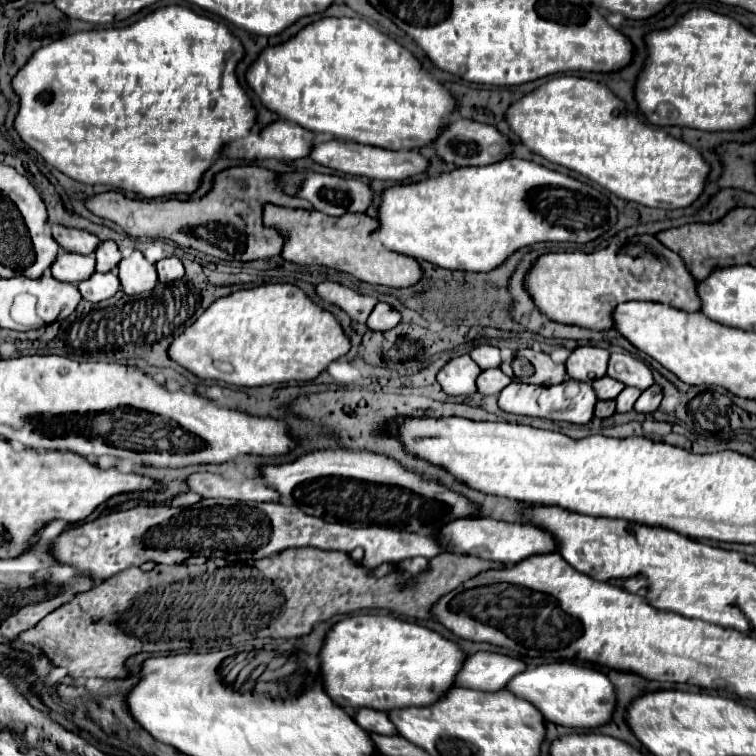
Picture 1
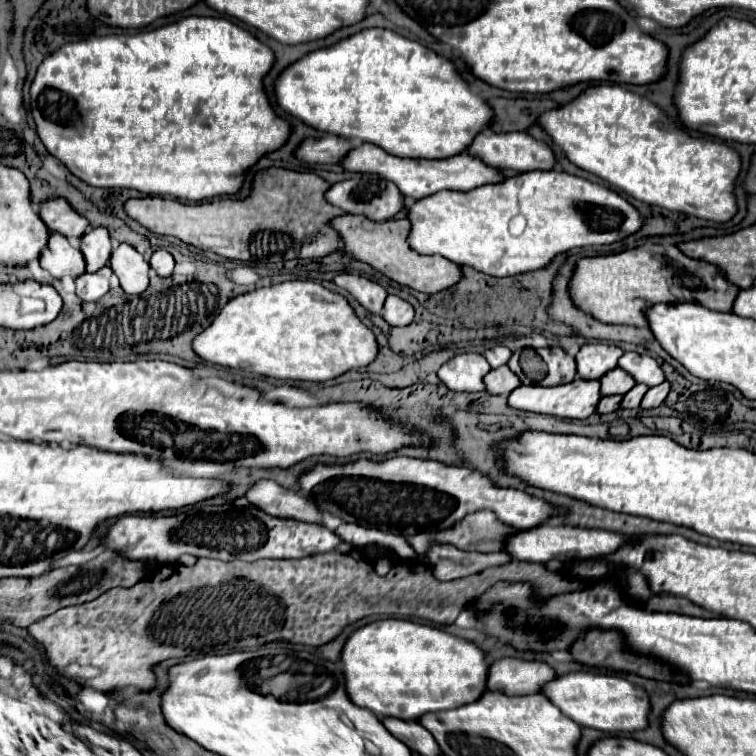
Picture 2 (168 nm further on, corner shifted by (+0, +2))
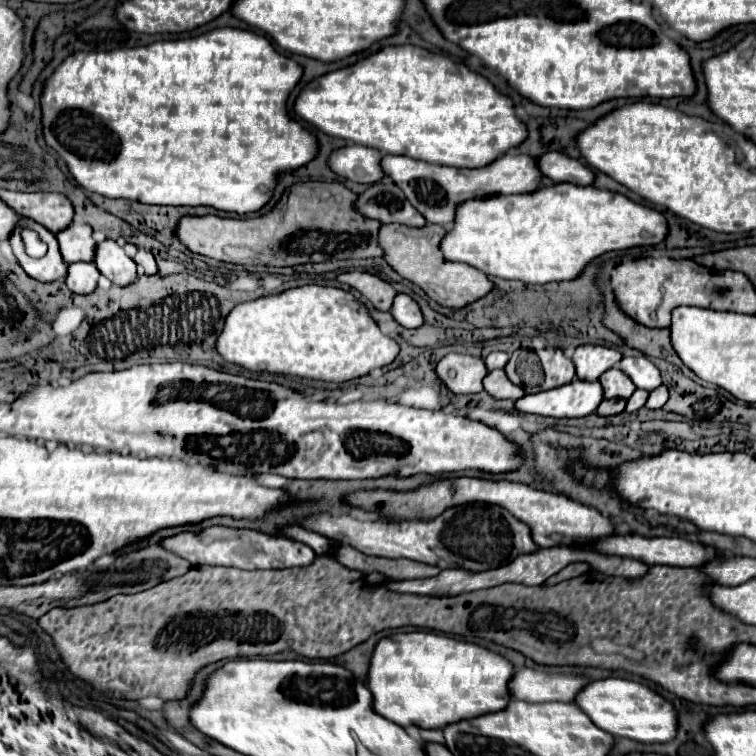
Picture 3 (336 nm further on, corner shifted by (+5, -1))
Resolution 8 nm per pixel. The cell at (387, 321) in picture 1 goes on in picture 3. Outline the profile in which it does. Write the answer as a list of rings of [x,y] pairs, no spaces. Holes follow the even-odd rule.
[[[396,294],[390,312],[392,312],[394,320],[404,328],[418,328],[424,324],[418,304],[406,294]]]

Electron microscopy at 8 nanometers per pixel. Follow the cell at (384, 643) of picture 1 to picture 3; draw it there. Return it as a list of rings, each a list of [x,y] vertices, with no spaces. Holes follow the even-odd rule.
[[[398,632],[376,642],[366,686],[372,692],[374,712],[386,720],[398,726],[442,728],[504,708],[510,700],[506,684],[512,674],[514,668],[506,658],[472,642],[432,632]]]

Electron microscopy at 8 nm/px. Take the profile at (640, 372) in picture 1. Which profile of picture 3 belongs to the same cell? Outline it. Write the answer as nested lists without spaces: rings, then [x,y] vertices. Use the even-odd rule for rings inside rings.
[[[646,356],[622,358],[618,362],[618,368],[636,384],[636,388],[642,388],[642,390],[652,392],[654,388],[658,388],[662,384],[658,368]]]

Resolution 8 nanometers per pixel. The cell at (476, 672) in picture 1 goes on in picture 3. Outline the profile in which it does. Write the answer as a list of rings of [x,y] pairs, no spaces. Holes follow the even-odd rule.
[[[522,668],[510,678],[508,692],[512,698],[524,702],[572,702],[582,686],[584,678],[576,674],[554,676],[532,668]]]

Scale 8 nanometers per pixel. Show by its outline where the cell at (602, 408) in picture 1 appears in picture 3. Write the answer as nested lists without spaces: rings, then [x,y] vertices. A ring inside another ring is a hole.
[[[618,398],[618,400],[602,400],[602,404],[598,406],[596,414],[598,416],[614,416],[614,414],[620,414],[626,406],[626,400]]]

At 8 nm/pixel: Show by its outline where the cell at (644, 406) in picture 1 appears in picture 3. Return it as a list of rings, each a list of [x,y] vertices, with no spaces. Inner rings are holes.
[[[662,384],[662,386],[658,386],[656,390],[650,392],[650,396],[648,396],[648,400],[646,400],[646,408],[650,408],[650,410],[662,408],[662,406],[666,404],[666,400],[668,400],[668,390],[666,390],[666,386]]]

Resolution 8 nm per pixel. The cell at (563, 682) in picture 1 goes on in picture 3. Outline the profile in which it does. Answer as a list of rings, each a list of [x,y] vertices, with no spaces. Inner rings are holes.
[[[606,678],[586,684],[574,698],[574,704],[588,714],[588,718],[604,732],[620,738],[630,738],[636,742],[670,742],[676,736],[676,712],[668,700],[650,690],[648,686],[624,680]]]

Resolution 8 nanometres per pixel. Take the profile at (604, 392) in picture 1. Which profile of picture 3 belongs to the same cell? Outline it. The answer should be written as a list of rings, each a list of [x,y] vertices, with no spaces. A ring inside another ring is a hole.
[[[610,368],[600,376],[600,384],[604,388],[606,398],[624,398],[628,400],[632,392],[636,390],[634,382],[620,370],[620,368]]]

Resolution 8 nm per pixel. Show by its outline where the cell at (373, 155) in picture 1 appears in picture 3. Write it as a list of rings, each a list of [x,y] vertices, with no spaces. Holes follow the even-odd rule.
[[[506,152],[498,156],[494,162],[482,168],[450,168],[450,166],[436,166],[426,164],[420,160],[412,160],[406,156],[386,154],[380,160],[380,166],[388,178],[402,188],[406,200],[418,208],[418,212],[440,226],[450,226],[454,222],[454,208],[456,204],[470,200],[470,198],[486,198],[486,196],[500,196],[500,194],[516,194],[516,192],[532,192],[540,186],[540,172],[534,166],[534,158],[526,154]]]

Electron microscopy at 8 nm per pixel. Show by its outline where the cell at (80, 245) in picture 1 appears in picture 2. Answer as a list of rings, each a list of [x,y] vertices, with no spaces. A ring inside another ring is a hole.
[[[53,197],[43,201],[39,217],[43,219],[49,231],[61,233],[71,241],[77,241],[87,231],[87,219],[79,215],[63,197]]]

